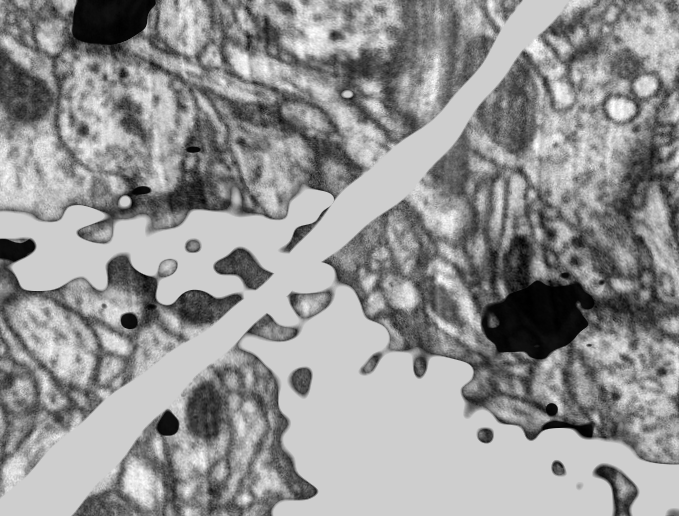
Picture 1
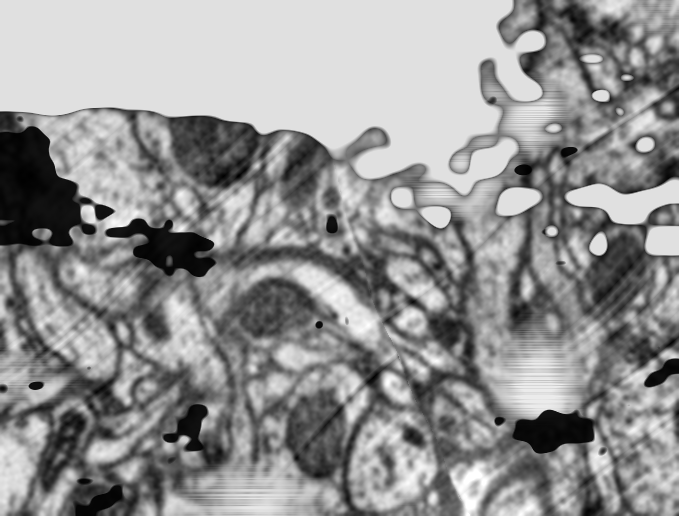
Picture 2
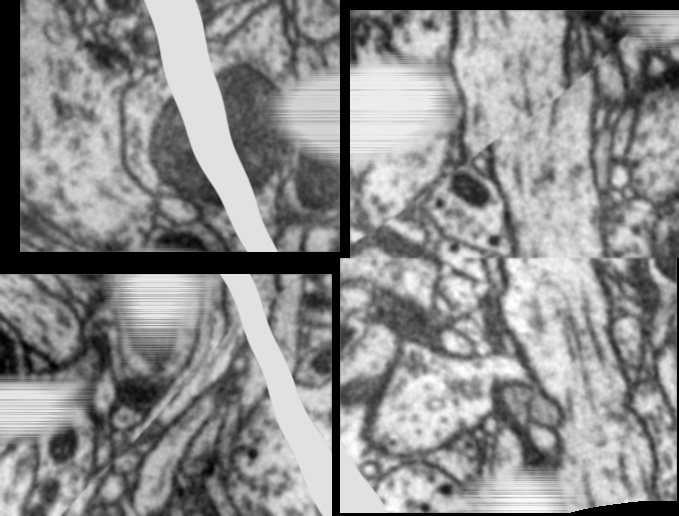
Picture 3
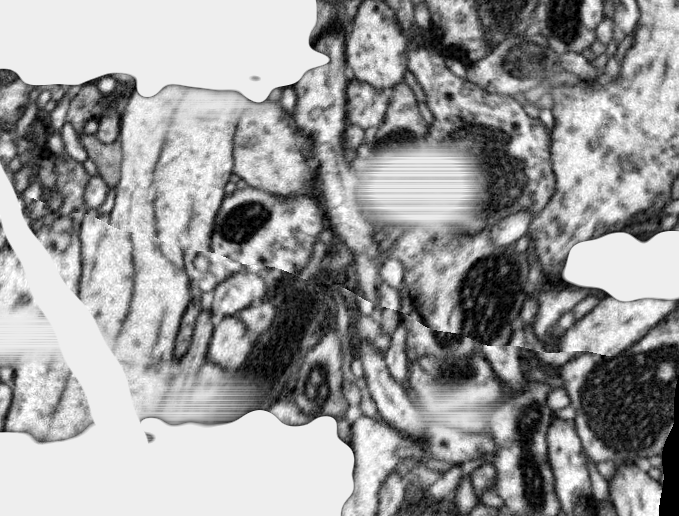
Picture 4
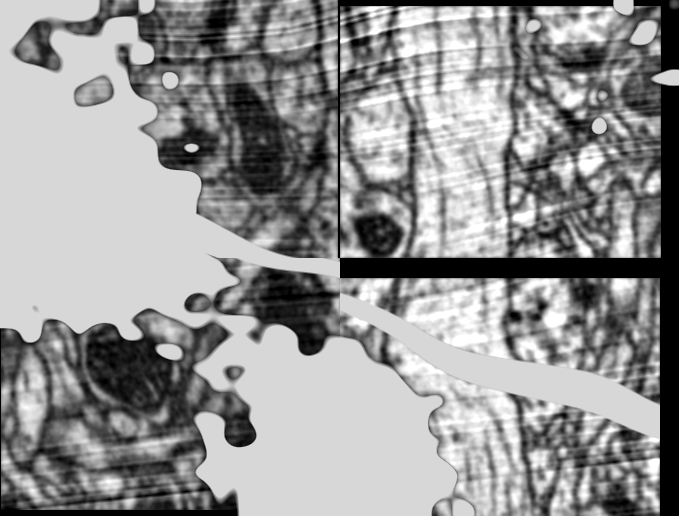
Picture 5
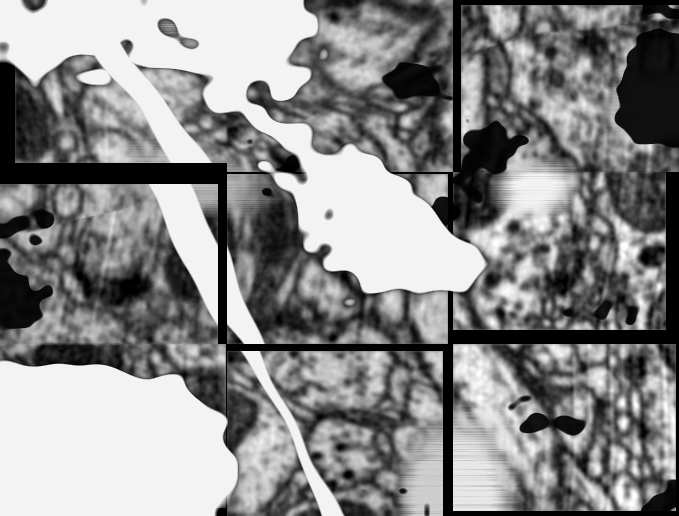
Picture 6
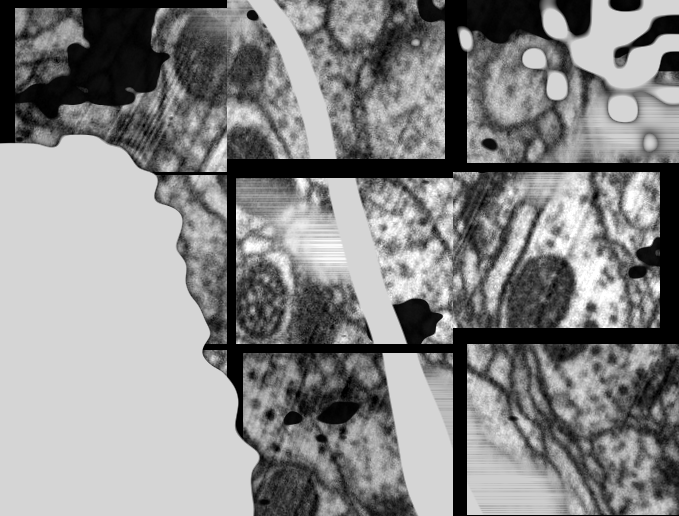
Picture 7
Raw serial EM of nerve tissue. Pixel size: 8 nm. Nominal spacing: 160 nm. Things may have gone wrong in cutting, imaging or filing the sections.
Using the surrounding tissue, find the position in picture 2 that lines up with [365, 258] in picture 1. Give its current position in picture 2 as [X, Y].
[394, 253]

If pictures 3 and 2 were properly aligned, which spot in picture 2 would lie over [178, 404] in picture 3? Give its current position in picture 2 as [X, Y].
[167, 402]

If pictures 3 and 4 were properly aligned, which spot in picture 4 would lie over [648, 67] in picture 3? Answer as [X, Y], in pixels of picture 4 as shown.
[82, 105]

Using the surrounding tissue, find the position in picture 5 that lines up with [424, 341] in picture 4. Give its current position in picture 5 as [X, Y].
[152, 320]

